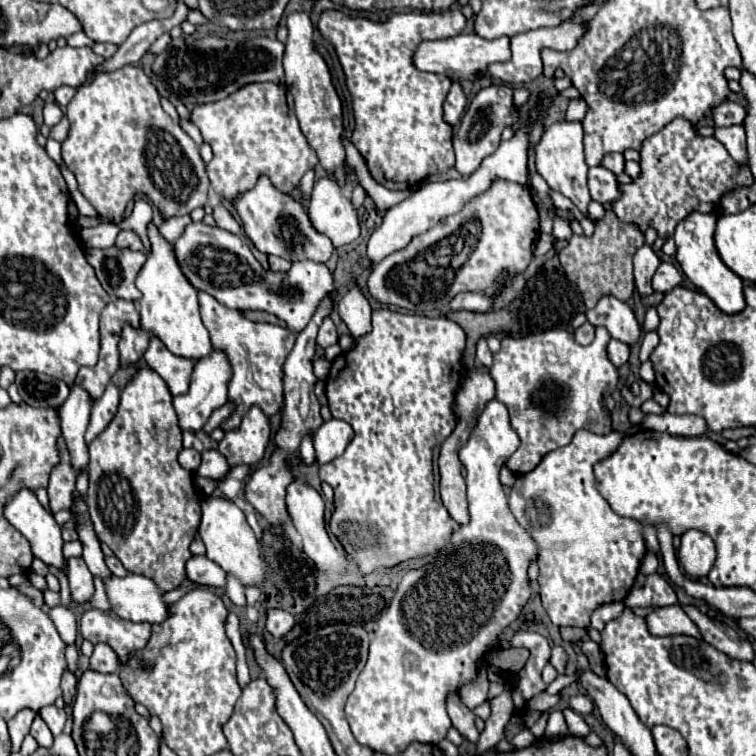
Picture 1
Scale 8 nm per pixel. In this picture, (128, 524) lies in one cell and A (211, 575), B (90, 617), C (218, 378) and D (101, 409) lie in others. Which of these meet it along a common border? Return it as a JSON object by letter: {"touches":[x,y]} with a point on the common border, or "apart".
{"A":{"touches":[185,569]},"B":"apart","C":{"touches":[175,415]},"D":{"touches":[109,421]}}

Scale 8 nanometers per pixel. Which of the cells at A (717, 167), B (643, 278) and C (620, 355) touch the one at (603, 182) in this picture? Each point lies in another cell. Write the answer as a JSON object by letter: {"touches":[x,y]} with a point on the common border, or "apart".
{"A":{"touches":[620,194]},"B":"apart","C":"apart"}

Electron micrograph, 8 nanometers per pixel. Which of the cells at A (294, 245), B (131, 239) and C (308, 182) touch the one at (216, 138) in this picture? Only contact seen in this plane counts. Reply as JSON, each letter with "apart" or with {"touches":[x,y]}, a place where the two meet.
{"A":{"touches":[255,185]},"B":"apart","C":{"touches":[303,175]}}

